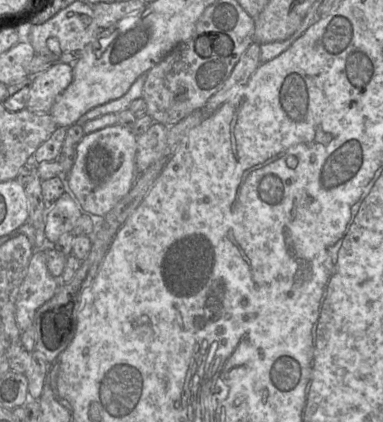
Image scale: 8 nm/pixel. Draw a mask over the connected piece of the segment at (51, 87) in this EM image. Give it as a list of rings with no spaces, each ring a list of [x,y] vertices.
[[[54,63],[46,71],[31,76],[31,89],[26,108],[34,113],[49,113],[56,99],[73,79],[73,64]]]

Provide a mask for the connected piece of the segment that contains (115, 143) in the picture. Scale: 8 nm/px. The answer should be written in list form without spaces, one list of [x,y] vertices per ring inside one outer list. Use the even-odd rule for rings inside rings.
[[[119,124],[84,135],[68,173],[68,184],[84,213],[104,217],[131,190],[136,178],[136,136]]]

